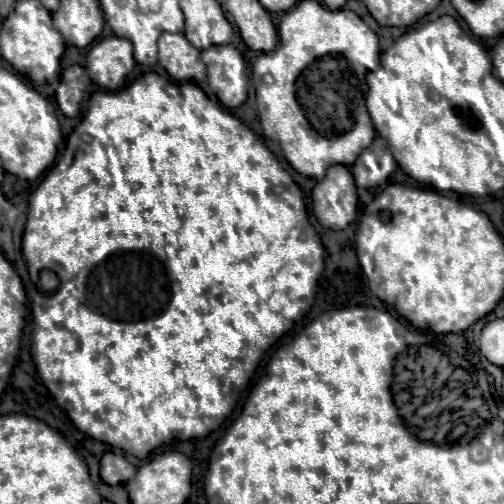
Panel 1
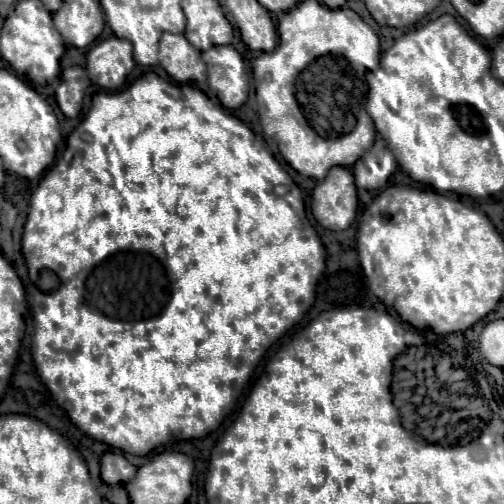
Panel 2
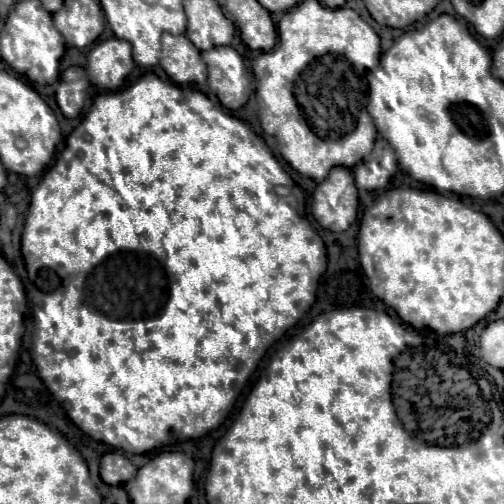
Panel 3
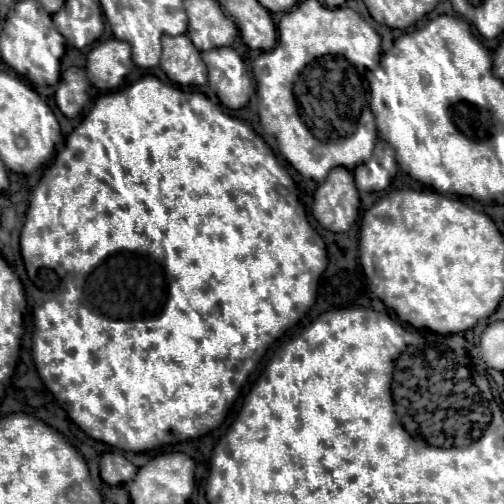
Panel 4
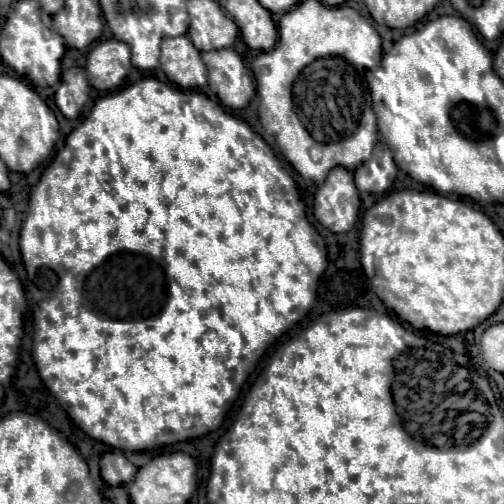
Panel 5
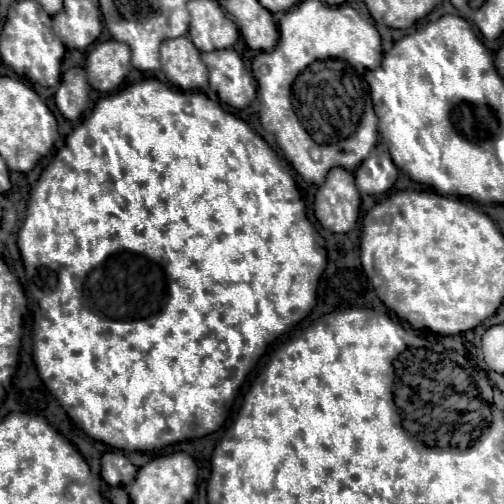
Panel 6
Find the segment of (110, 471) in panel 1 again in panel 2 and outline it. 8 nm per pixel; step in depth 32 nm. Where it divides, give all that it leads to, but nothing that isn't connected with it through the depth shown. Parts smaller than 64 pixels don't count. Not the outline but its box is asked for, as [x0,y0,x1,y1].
[100,452,136,484]

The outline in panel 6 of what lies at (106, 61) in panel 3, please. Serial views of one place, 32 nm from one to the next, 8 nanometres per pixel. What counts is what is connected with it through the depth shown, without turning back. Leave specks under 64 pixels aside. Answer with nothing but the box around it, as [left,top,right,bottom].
[86,40,130,92]

